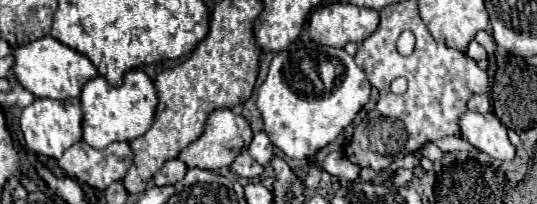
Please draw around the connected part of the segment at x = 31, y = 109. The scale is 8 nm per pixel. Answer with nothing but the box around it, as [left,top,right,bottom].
[19,99,81,159]

